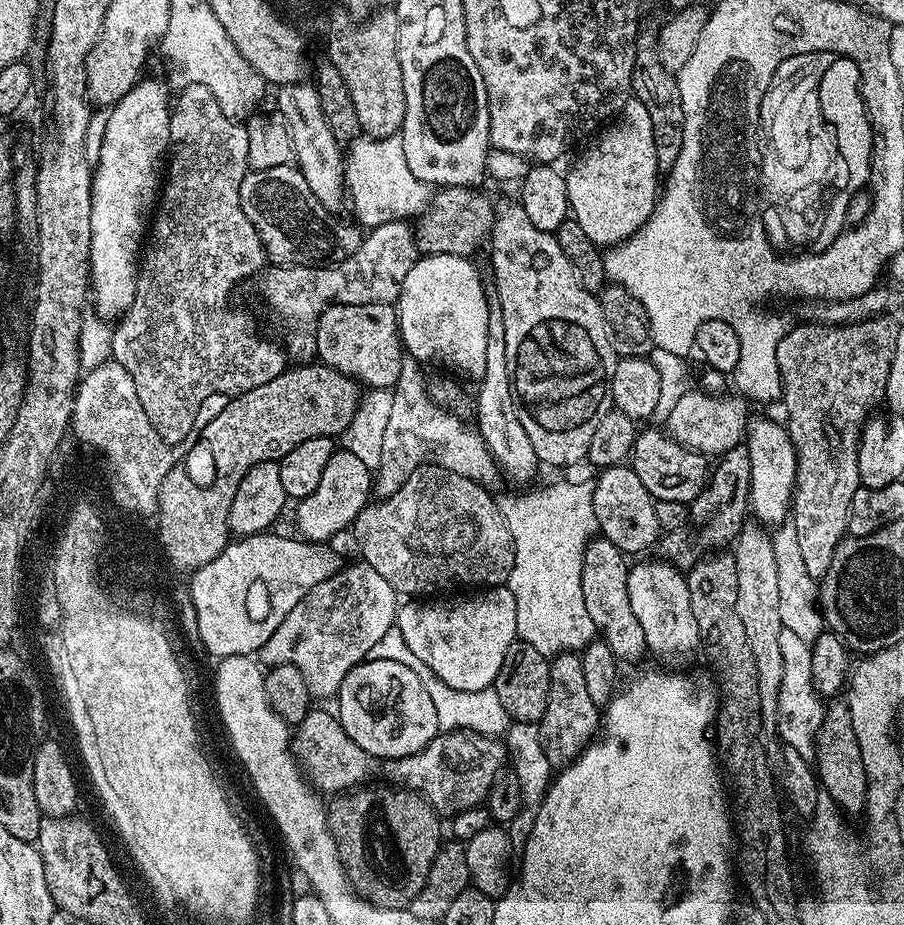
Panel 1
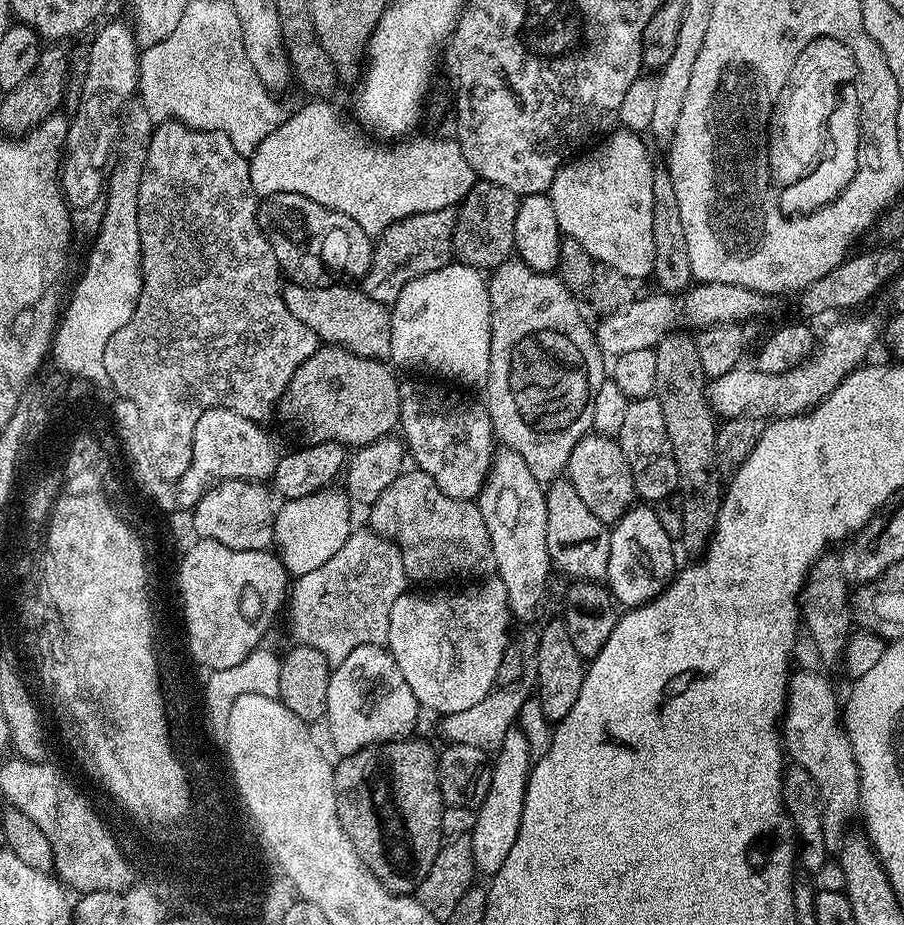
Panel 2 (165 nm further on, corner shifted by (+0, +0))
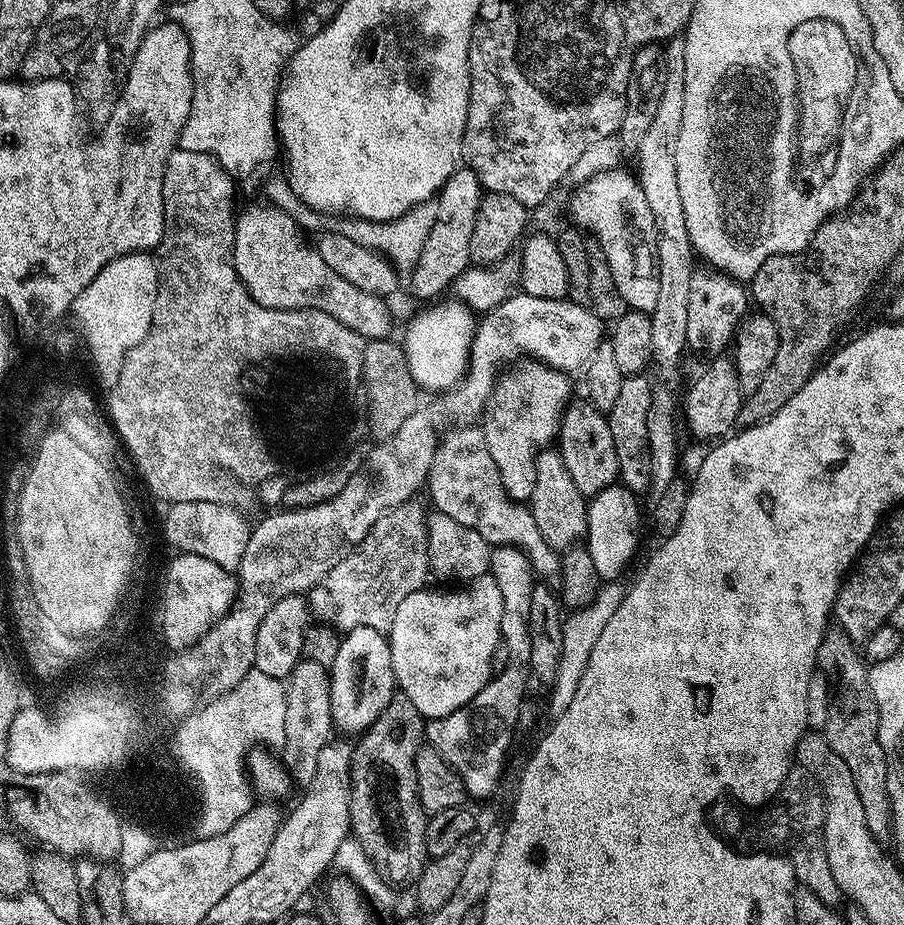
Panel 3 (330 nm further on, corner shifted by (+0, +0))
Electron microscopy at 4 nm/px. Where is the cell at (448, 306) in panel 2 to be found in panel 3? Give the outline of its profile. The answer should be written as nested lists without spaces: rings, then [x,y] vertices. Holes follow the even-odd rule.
[[[455,298],[429,303],[413,318],[404,332],[402,347],[408,368],[415,378],[417,389],[429,388],[439,394],[454,387],[468,370],[468,354],[472,350],[472,335],[476,332],[477,317],[467,304]]]

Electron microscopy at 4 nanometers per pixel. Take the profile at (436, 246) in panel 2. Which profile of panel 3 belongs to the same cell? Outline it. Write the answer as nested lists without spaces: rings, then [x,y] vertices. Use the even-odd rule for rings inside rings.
[[[467,166],[457,167],[455,174],[444,183],[444,189],[438,193],[438,203],[435,205],[436,221],[410,277],[413,290],[424,302],[435,301],[444,294],[439,292],[444,292],[447,288],[449,291],[457,278],[472,264],[470,237],[474,234],[474,222],[478,218],[480,201],[485,195],[486,189],[480,185],[478,174]]]

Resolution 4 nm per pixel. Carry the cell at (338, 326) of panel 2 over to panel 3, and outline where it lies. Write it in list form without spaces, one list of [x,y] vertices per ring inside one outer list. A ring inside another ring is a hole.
[[[269,202],[262,204],[248,204],[239,209],[236,217],[236,233],[232,247],[232,265],[236,277],[244,284],[244,288],[252,295],[254,302],[263,308],[277,308],[278,310],[294,310],[295,308],[313,308],[330,314],[330,318],[338,318],[344,326],[350,326],[365,341],[383,340],[391,337],[392,312],[388,309],[389,301],[383,296],[375,296],[366,290],[358,290],[354,282],[346,282],[342,274],[334,274],[326,262],[322,262],[319,252],[315,247],[300,244],[304,236],[296,225],[297,217],[286,212]]]

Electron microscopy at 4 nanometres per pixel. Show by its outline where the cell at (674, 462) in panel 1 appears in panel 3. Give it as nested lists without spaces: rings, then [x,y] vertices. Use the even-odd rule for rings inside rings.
[[[647,375],[625,376],[622,391],[614,401],[614,406],[606,413],[610,435],[614,438],[614,454],[618,454],[619,483],[630,491],[643,494],[652,486],[652,462],[648,441],[648,412],[652,409],[654,384]]]

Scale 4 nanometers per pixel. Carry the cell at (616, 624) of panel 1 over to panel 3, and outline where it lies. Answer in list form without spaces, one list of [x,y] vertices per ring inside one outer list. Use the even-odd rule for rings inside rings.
[[[549,446],[536,456],[530,507],[542,538],[554,549],[571,547],[588,531],[588,500],[574,486],[574,478],[570,478],[570,470],[566,470],[566,462],[562,462],[562,454],[555,447]]]

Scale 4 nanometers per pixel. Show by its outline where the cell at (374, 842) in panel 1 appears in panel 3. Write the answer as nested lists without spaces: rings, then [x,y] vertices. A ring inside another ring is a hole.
[[[397,690],[386,710],[364,729],[352,749],[350,832],[380,877],[393,886],[411,885],[430,859],[426,850],[428,816],[420,805],[416,785],[416,755],[425,739],[425,723],[418,706]]]

